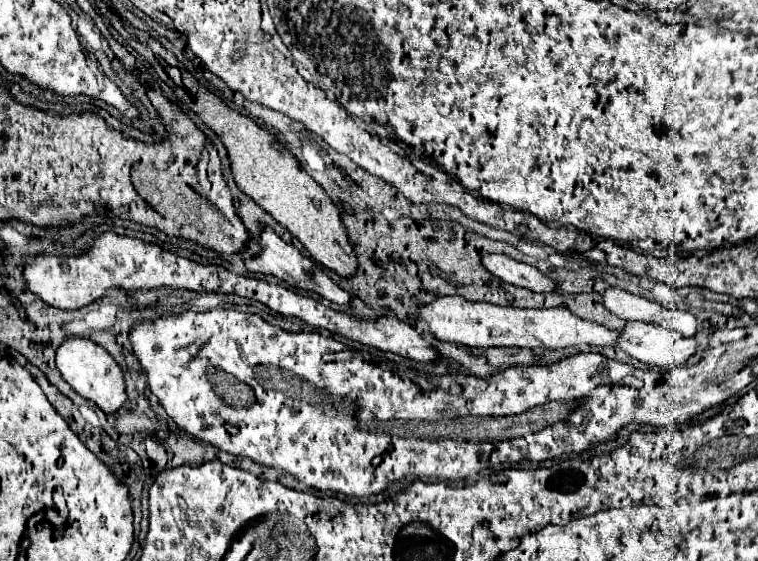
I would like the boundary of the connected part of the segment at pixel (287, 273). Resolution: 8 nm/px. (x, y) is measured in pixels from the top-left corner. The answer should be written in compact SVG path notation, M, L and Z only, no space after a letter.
M262 225L262 231L260 231L260 253L254 255L254 259L244 259L244 265L248 271L258 271L258 273L268 273L268 275L276 275L280 279L284 279L286 283L290 283L292 287L298 287L298 289L306 289L306 291L314 291L322 297L326 297L328 301L332 303L338 303L338 305L346 305L350 301L350 293L342 291L322 269L318 269L318 265L314 261L310 261L308 257L300 255L300 251L290 245L290 243L284 243L276 233L274 229L270 229L268 225Z

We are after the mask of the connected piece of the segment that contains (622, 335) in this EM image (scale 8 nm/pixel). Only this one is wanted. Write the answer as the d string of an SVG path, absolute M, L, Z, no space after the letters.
M626 321L622 329L618 329L618 341L616 341L616 349L624 351L626 355L630 355L636 361L648 363L648 365L656 365L656 367L678 367L684 365L686 359L690 355L694 355L696 351L696 343L690 337L682 337L680 333L672 333L668 329L662 329L658 325L648 325L642 321Z

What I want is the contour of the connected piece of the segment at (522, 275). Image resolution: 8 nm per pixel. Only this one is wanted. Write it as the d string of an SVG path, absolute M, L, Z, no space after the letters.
M484 255L482 257L482 265L500 281L506 281L510 285L518 285L518 287L526 287L538 293L544 291L554 291L554 281L548 279L544 273L540 273L536 267L522 263L522 261L514 261L512 257L506 255Z

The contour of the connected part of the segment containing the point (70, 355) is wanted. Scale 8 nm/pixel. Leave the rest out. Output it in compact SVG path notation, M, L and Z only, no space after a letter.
M70 337L66 339L58 351L56 351L56 367L62 373L64 381L84 399L96 403L104 413L114 413L118 411L124 401L126 401L126 391L124 391L124 379L122 379L122 369L118 363L110 357L110 353L90 339L84 337Z

